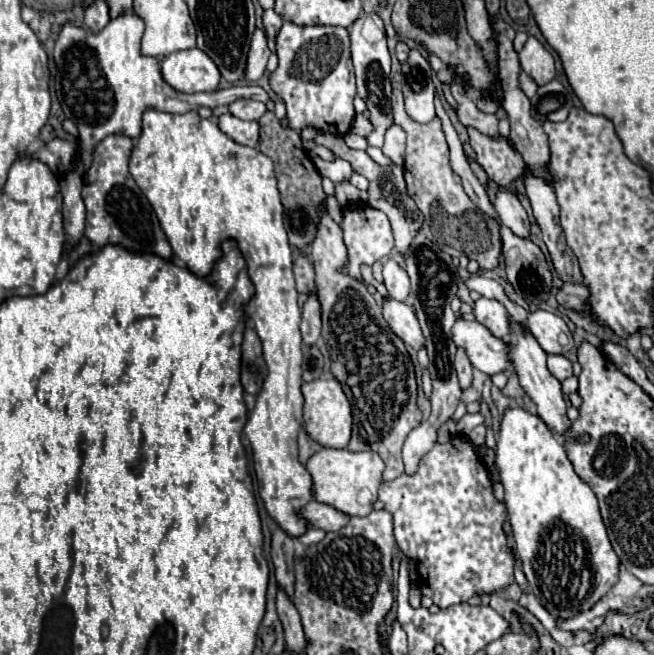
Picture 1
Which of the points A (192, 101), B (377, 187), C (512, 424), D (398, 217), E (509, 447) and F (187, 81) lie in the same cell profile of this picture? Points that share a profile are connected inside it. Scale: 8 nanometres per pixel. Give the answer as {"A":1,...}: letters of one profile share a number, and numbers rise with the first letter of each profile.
{"A":1,"B":2,"C":3,"D":2,"E":3,"F":4}

